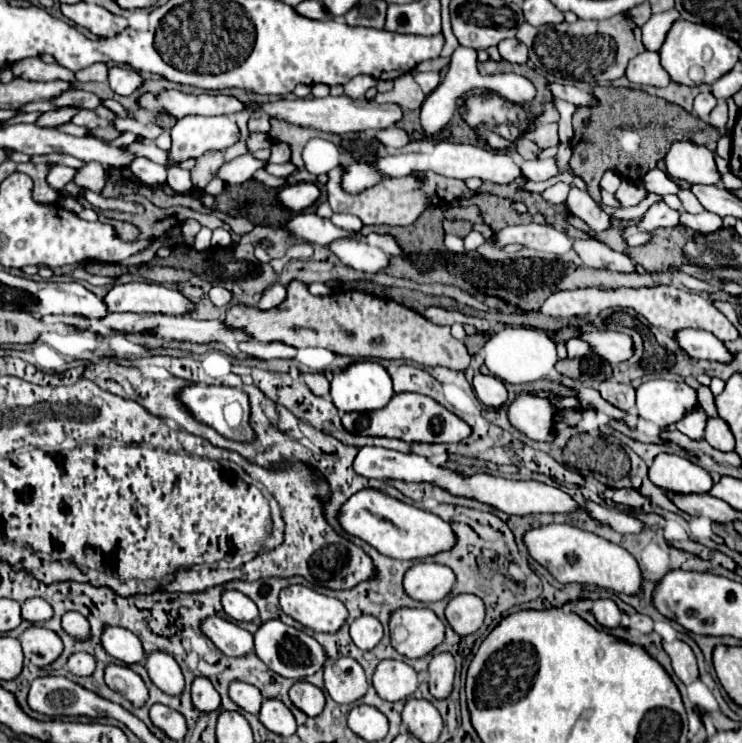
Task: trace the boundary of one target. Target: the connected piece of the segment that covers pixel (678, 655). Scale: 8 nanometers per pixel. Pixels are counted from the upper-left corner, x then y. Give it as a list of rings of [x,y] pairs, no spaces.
[[[662,641],[664,645],[664,651],[670,655],[672,659],[672,667],[674,667],[674,673],[676,677],[684,683],[684,685],[690,685],[692,681],[698,679],[698,671],[696,671],[696,657],[694,653],[688,649],[686,643],[682,641]]]

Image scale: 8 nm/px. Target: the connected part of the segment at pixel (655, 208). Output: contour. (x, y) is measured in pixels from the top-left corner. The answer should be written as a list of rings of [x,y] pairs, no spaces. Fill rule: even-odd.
[[[664,201],[652,205],[638,221],[640,231],[654,231],[658,227],[674,227],[674,225],[680,225],[680,213],[668,207]]]

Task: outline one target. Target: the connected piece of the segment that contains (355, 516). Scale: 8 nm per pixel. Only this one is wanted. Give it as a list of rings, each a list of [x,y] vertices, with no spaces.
[[[362,489],[354,493],[338,513],[338,521],[348,535],[360,537],[370,543],[382,555],[394,559],[422,559],[436,555],[440,551],[448,551],[456,543],[456,535],[452,527],[442,521],[438,515],[398,501],[378,489]]]

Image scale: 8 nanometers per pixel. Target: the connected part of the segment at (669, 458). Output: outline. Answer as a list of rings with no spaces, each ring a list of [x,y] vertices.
[[[674,453],[656,455],[648,475],[668,493],[708,493],[712,487],[712,477],[702,467]]]

